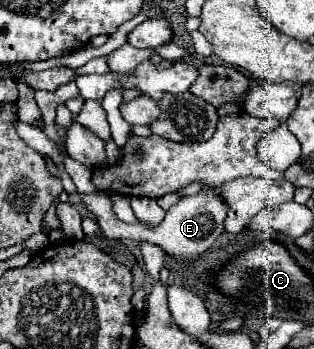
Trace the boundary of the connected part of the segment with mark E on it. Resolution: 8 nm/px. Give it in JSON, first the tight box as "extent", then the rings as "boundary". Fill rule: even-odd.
{"extent":[80,188,227,260],"boundary":[[[203,188],[195,196],[181,198],[167,212],[165,220],[157,228],[147,228],[143,224],[125,224],[125,222],[121,222],[113,214],[112,202],[104,193],[80,195],[80,198],[87,209],[97,216],[101,238],[109,238],[109,240],[129,238],[129,240],[137,240],[137,242],[151,242],[151,244],[163,248],[169,256],[173,256],[177,260],[199,256],[199,254],[207,252],[213,246],[213,242],[221,236],[223,220],[227,216],[227,206],[223,206],[223,202],[219,202],[219,196],[211,188]]]}

